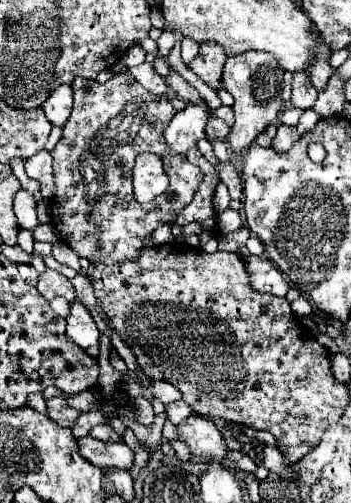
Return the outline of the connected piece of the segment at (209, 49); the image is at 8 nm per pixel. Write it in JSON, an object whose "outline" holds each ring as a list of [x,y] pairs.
{"outline":[[[204,42],[204,44],[200,44],[200,56],[194,58],[188,68],[200,80],[204,80],[212,90],[218,90],[224,62],[226,62],[224,48],[214,42]]]}

